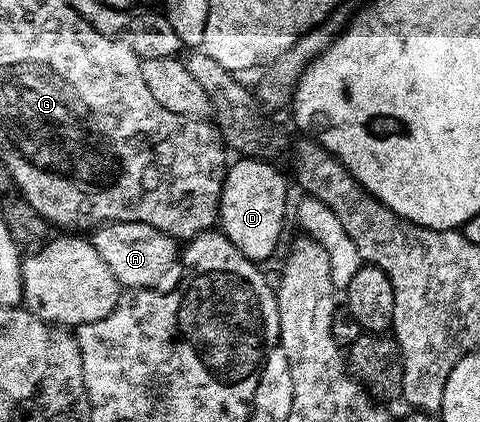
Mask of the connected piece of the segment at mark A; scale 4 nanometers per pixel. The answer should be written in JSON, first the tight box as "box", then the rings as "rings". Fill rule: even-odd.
{"box":[90,220,182,290],"rings":[[[114,220],[111,224],[102,224],[91,233],[90,239],[94,250],[102,257],[102,262],[110,266],[117,285],[128,287],[128,290],[141,288],[159,289],[163,280],[179,277],[182,272],[181,249],[175,236],[168,235],[161,228],[155,228],[142,222]]]}

